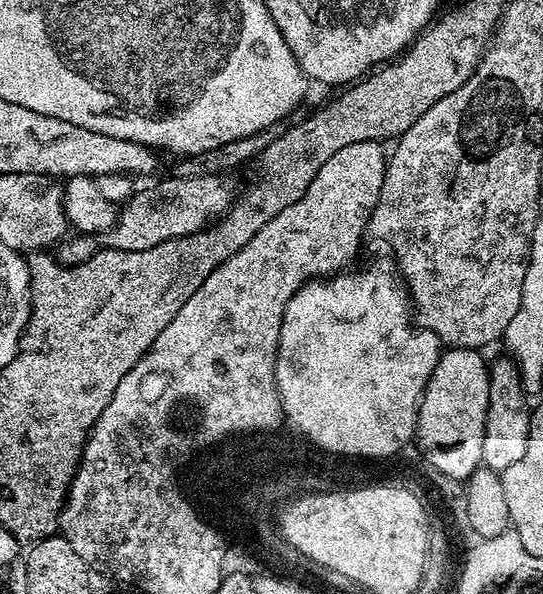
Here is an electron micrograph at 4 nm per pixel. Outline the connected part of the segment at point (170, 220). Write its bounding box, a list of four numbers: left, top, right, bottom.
[102,175,234,251]

